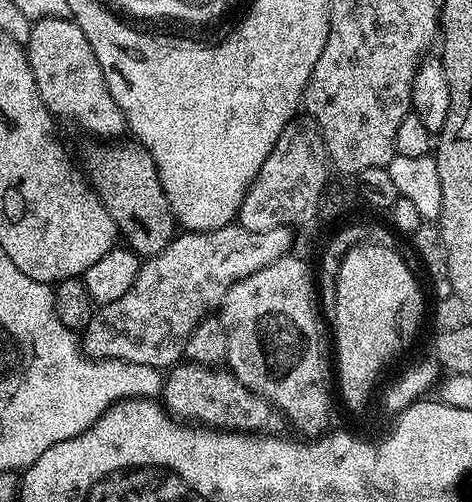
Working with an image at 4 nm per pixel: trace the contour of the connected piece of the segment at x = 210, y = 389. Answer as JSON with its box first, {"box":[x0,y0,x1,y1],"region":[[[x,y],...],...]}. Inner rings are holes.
{"box":[162,362,282,434],"region":[[[181,362],[167,369],[162,389],[162,403],[175,419],[196,426],[245,434],[276,434],[282,417],[258,394],[254,394],[227,367],[207,368],[201,364]]]}

